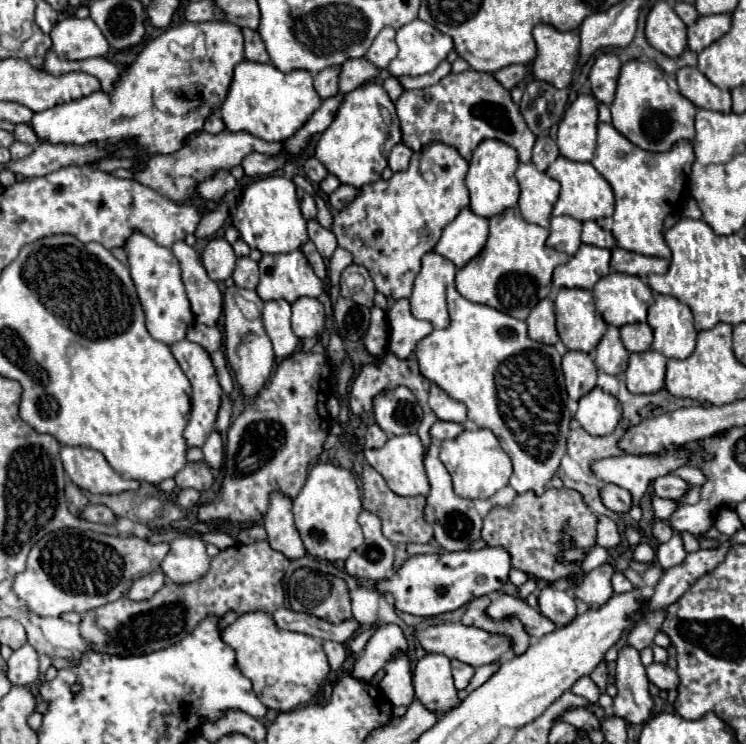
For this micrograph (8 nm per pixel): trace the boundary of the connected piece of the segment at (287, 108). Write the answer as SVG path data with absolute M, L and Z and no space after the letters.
M244 60L234 70L234 82L222 104L222 118L230 132L246 130L268 142L284 142L294 136L308 118L320 108L322 98L314 90L314 74L308 70L280 72L272 64Z

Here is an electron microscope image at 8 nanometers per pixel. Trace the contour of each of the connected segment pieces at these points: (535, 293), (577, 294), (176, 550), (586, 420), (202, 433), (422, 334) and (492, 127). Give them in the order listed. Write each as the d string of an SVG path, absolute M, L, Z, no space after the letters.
M510 208L510 210L504 210L502 214L492 216L490 218L488 242L486 242L484 250L476 258L472 258L464 268L458 270L458 274L456 274L456 290L470 302L486 304L486 306L492 306L492 308L508 314L508 316L524 320L528 316L528 312L540 300L550 296L554 268L568 262L568 256L564 252L558 252L558 250L546 246L546 238L548 238L548 230L542 228L542 226L526 222L516 208Z
M560 288L554 296L556 328L568 350L592 352L606 332L606 324L596 324L596 308L590 290Z
M178 536L170 542L170 550L162 562L162 572L172 582L192 582L210 568L206 544L200 536Z
M594 388L588 396L582 396L576 412L578 416L574 414L574 418L592 436L610 434L622 418L622 408L618 398L602 392L600 388Z
M182 340L180 344L172 344L172 354L174 358L178 360L180 368L184 370L184 374L188 376L190 384L192 384L192 412L190 412L190 420L188 420L188 426L184 430L184 438L188 442L188 446L202 446L204 440L208 438L208 432L212 432L214 428L214 420L216 420L216 414L218 414L218 408L220 408L220 396L222 396L222 388L218 384L218 376L216 376L216 370L214 370L214 364L210 360L210 354L190 342L190 340Z
M406 298L396 300L388 312L388 352L396 354L400 360L408 360L416 344L426 338L434 326L428 320L418 320L410 312Z
M466 70L462 74L448 74L434 86L404 90L396 100L396 114L402 130L402 144L414 152L434 140L442 140L470 160L474 148L484 138L498 138L518 150L520 162L530 162L532 146L536 142L536 136L526 126L518 104L512 102L510 90L506 90L492 74L486 72Z

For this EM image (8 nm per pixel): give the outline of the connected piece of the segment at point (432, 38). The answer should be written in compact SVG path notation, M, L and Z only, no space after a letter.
M416 18L416 20L408 22L406 26L402 26L396 32L396 42L398 42L400 52L388 66L388 72L396 78L398 76L420 76L420 74L432 72L448 56L448 52L454 48L450 36L442 34L440 30L436 30L434 26L430 26L428 22L424 22L420 18Z

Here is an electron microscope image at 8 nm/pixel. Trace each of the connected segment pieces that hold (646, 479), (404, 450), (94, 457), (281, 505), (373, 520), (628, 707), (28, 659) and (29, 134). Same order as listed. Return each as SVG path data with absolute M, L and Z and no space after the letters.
M668 450L662 456L626 454L618 458L596 460L596 464L592 464L592 470L602 482L618 484L620 488L632 494L633 503L629 516L633 521L639 522L642 518L640 498L646 494L648 484L656 476L664 476L674 468L684 466L684 456L688 456L688 452L676 452L676 450Z
M404 434L404 436L392 436L382 448L376 450L364 449L364 458L366 462L378 472L382 474L382 478L386 480L386 484L390 486L390 490L398 496L426 496L430 492L430 484L424 472L424 446L418 438L418 434Z
M62 446L60 456L70 480L92 494L120 494L126 490L138 490L140 486L136 480L122 478L98 450Z
M278 488L270 494L270 506L264 516L264 528L268 532L268 542L286 558L296 560L306 554L300 534L292 518L292 498L282 494Z
M362 512L360 526L364 530L364 544L348 556L346 572L358 580L378 582L392 570L396 546L382 534L376 514Z
M622 646L616 660L616 688L618 694L612 704L612 714L604 718L618 716L630 724L644 724L652 716L652 696L648 692L646 670L640 662L640 654L632 646Z
M24 644L22 648L14 650L12 656L8 658L8 678L12 684L22 684L30 686L38 680L38 652L30 646Z
M16 124L14 138L20 140L20 142L26 142L26 144L32 144L32 146L38 144L38 136L34 134L34 130L28 124Z

